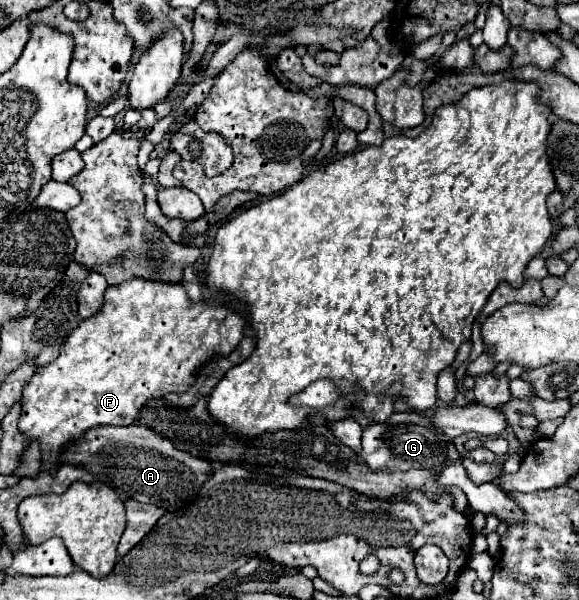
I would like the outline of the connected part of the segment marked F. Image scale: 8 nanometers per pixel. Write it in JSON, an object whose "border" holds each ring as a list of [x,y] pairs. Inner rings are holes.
{"border":[[[131,279],[131,281],[123,281],[115,287],[107,287],[105,295],[103,295],[103,307],[91,317],[85,319],[77,325],[77,329],[71,331],[71,335],[67,337],[59,357],[47,365],[37,367],[37,371],[33,373],[33,377],[27,381],[27,385],[23,387],[23,395],[21,395],[21,417],[19,417],[19,431],[23,433],[23,437],[27,439],[27,443],[31,441],[39,441],[41,447],[41,471],[57,471],[59,469],[59,455],[65,451],[63,447],[67,447],[67,443],[73,443],[77,439],[81,439],[85,435],[87,429],[91,427],[101,427],[101,425],[133,425],[139,419],[139,411],[151,401],[151,399],[161,399],[167,393],[183,393],[187,391],[195,381],[199,371],[203,369],[201,365],[221,357],[221,355],[229,355],[231,351],[235,351],[235,347],[239,345],[241,337],[243,337],[243,327],[245,321],[241,319],[241,315],[237,315],[233,309],[223,307],[223,305],[205,305],[205,303],[191,303],[185,287],[181,283],[173,285],[173,283],[155,283],[155,281],[147,281],[147,279]]]}

